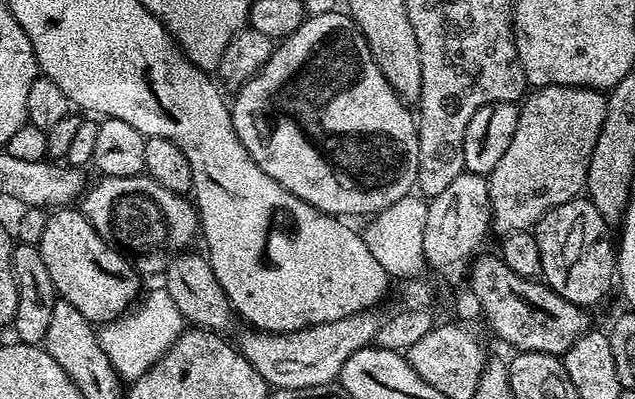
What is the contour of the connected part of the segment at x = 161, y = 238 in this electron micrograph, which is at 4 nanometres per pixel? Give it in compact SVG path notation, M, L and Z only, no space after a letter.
M148 175L139 177L101 177L97 182L86 188L80 202L81 214L95 227L102 239L114 247L127 251L133 262L133 268L138 274L164 274L169 262L178 253L184 253L190 248L193 240L199 237L199 214L194 202L188 196L167 191L167 187L159 187Z

